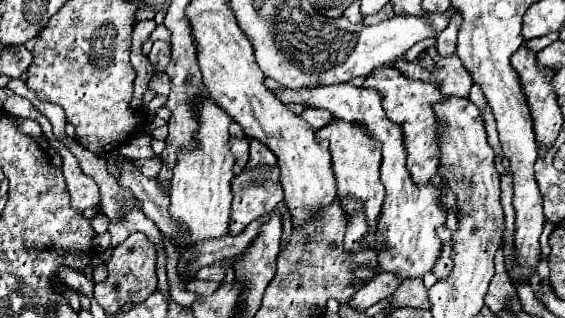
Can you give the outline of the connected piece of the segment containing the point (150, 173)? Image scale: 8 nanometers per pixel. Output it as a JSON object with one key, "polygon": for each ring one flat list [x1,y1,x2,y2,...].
{"polygon":[[156,155,152,159,140,159,140,173,146,177,158,177,158,171,162,167,162,159]]}

